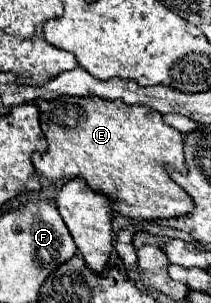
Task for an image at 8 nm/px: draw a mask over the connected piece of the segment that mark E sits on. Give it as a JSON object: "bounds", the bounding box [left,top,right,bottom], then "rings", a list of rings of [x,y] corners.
{"bounds":[35,97,193,221],"rings":[[[59,97],[53,101],[37,101],[41,111],[41,127],[49,143],[45,155],[35,153],[35,169],[49,181],[83,179],[93,191],[103,193],[117,215],[139,221],[159,221],[193,211],[193,199],[167,173],[167,165],[179,173],[187,173],[183,133],[169,127],[161,113],[127,105],[123,101],[107,101],[101,97]]]}

